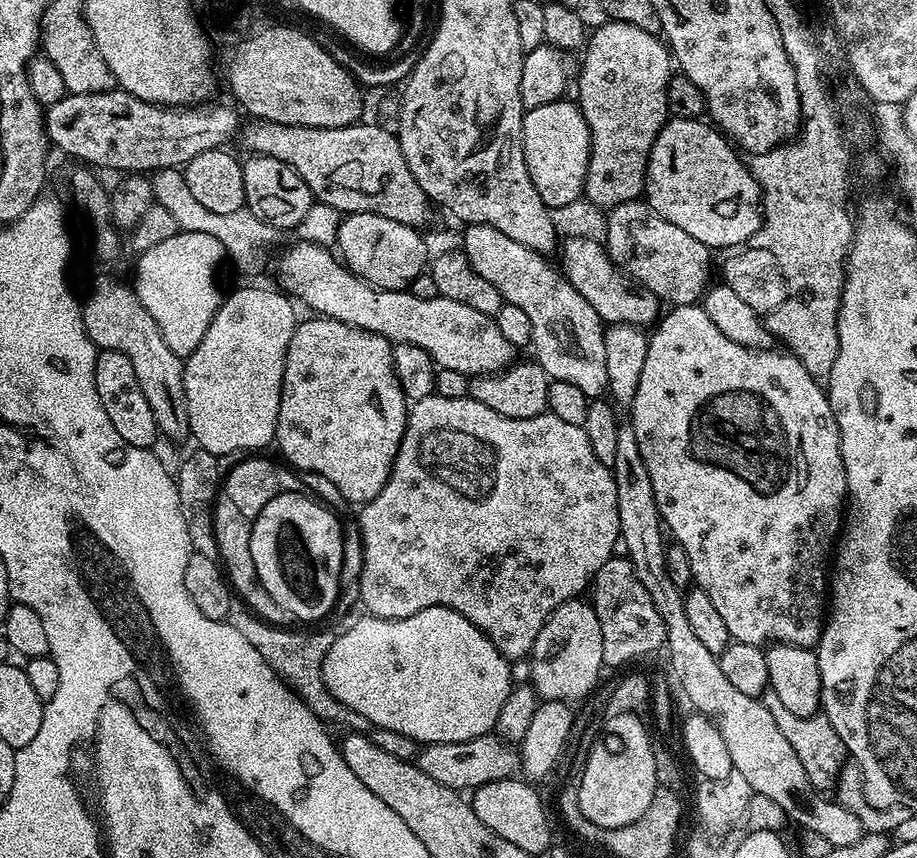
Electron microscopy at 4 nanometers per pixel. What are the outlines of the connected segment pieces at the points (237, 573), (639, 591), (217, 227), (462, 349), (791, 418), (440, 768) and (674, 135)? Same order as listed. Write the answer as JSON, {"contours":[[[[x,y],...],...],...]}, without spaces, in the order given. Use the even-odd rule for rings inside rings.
{"contours":[[[[223,494],[216,498],[216,509],[212,511],[212,521],[214,538],[218,542],[218,563],[224,569],[224,575],[233,593],[261,620],[277,626],[291,625],[294,618],[290,610],[282,610],[282,606],[278,606],[274,598],[266,594],[266,586],[262,586],[262,578],[258,578],[258,569],[254,567],[254,554],[250,554],[252,521],[246,518],[246,514],[240,513],[235,503],[230,502],[230,498],[226,498]]],[[[627,558],[607,560],[602,570],[598,570],[591,592],[590,603],[598,614],[598,626],[602,626],[605,665],[628,664],[639,656],[648,656],[665,647],[662,618],[658,618],[658,610],[654,610],[646,586],[638,582],[638,574],[634,574],[634,566]]],[[[163,168],[161,172],[151,177],[151,181],[155,203],[161,204],[163,208],[170,210],[170,214],[174,214],[179,231],[210,234],[210,238],[218,238],[218,242],[222,242],[227,259],[236,263],[238,271],[259,270],[260,259],[264,256],[264,247],[275,242],[278,236],[277,229],[247,210],[234,214],[214,214],[214,210],[206,210],[206,206],[201,206],[194,199],[194,193],[186,186],[186,178],[180,168]]],[[[300,240],[295,243],[281,254],[280,261],[276,264],[276,276],[280,279],[278,288],[285,294],[291,294],[297,301],[300,299],[306,307],[313,308],[316,311],[313,313],[317,317],[337,320],[343,324],[373,332],[397,344],[422,346],[422,350],[426,350],[426,354],[430,354],[437,369],[458,370],[469,378],[503,372],[517,359],[518,350],[513,344],[506,342],[506,337],[498,331],[493,317],[482,314],[471,306],[462,306],[462,302],[454,302],[445,296],[414,298],[411,290],[395,292],[385,288],[376,288],[349,270],[333,253],[332,257],[328,253],[331,251],[325,245],[314,244],[311,240]]],[[[699,303],[677,304],[669,307],[659,317],[658,323],[651,329],[648,336],[648,349],[646,350],[646,362],[642,366],[642,378],[638,378],[638,390],[634,394],[630,405],[630,411],[632,411],[630,427],[634,430],[634,438],[638,438],[638,450],[642,450],[642,462],[646,462],[646,470],[650,474],[650,482],[654,486],[654,498],[660,511],[660,519],[663,527],[670,533],[671,539],[675,543],[682,545],[686,550],[686,554],[690,558],[690,570],[692,571],[692,579],[695,587],[706,590],[710,602],[714,602],[714,607],[718,609],[718,614],[722,617],[722,622],[726,622],[726,630],[730,630],[733,641],[761,646],[793,644],[799,648],[815,649],[816,645],[820,643],[820,635],[824,633],[824,621],[826,619],[826,572],[824,576],[824,567],[827,564],[829,567],[830,557],[833,555],[834,545],[837,543],[838,533],[842,528],[842,517],[846,512],[846,497],[848,495],[846,470],[842,462],[838,422],[834,418],[834,410],[828,401],[827,391],[822,387],[821,381],[810,378],[810,374],[806,374],[806,366],[802,366],[799,358],[784,350],[779,350],[780,352],[776,351],[757,350],[755,348],[747,348],[746,346],[738,346],[738,342],[730,342],[730,338],[726,338],[726,334],[722,334],[722,330],[718,330],[718,326],[714,326],[714,322],[710,322],[710,318],[706,318],[706,310]]],[[[495,734],[470,738],[466,742],[425,744],[417,751],[414,763],[422,774],[434,778],[434,782],[442,782],[442,786],[450,786],[461,794],[471,793],[486,782],[513,779],[521,771],[519,751]]],[[[670,118],[662,126],[658,138],[654,138],[654,146],[650,150],[648,178],[644,182],[644,196],[648,207],[666,218],[666,222],[674,222],[674,226],[686,230],[690,238],[698,238],[698,242],[702,242],[710,250],[732,250],[737,246],[747,245],[760,228],[762,209],[758,182],[739,155],[741,153],[733,147],[728,137],[711,123],[703,119]]]]}

